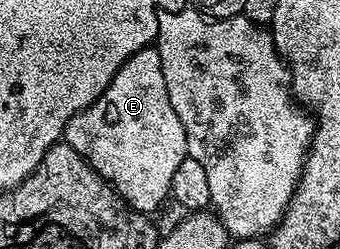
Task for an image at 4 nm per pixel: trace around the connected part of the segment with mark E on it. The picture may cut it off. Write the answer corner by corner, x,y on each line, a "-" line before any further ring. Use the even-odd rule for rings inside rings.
157,47
136,50
108,82
104,94
66,123
64,142
85,158
138,212
154,214
170,196
172,174
188,155
184,126
168,102

